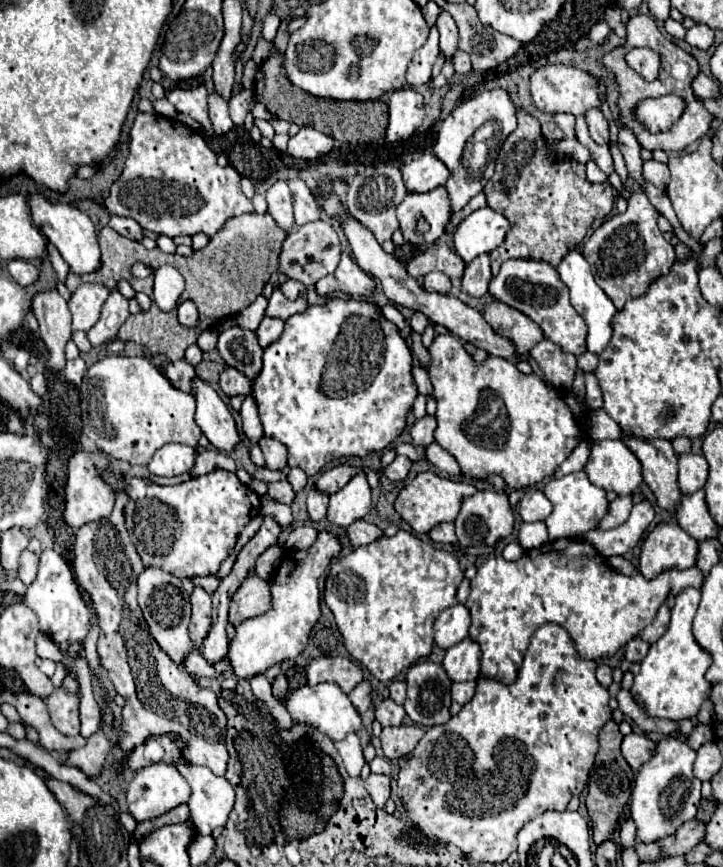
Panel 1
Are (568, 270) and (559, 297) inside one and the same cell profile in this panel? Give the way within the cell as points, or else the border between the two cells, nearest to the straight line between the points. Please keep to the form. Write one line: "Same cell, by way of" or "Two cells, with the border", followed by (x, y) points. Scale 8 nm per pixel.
Two cells, with the border (556, 267), (561, 280), (565, 282), (569, 289), (573, 308), (587, 323), (586, 351)

